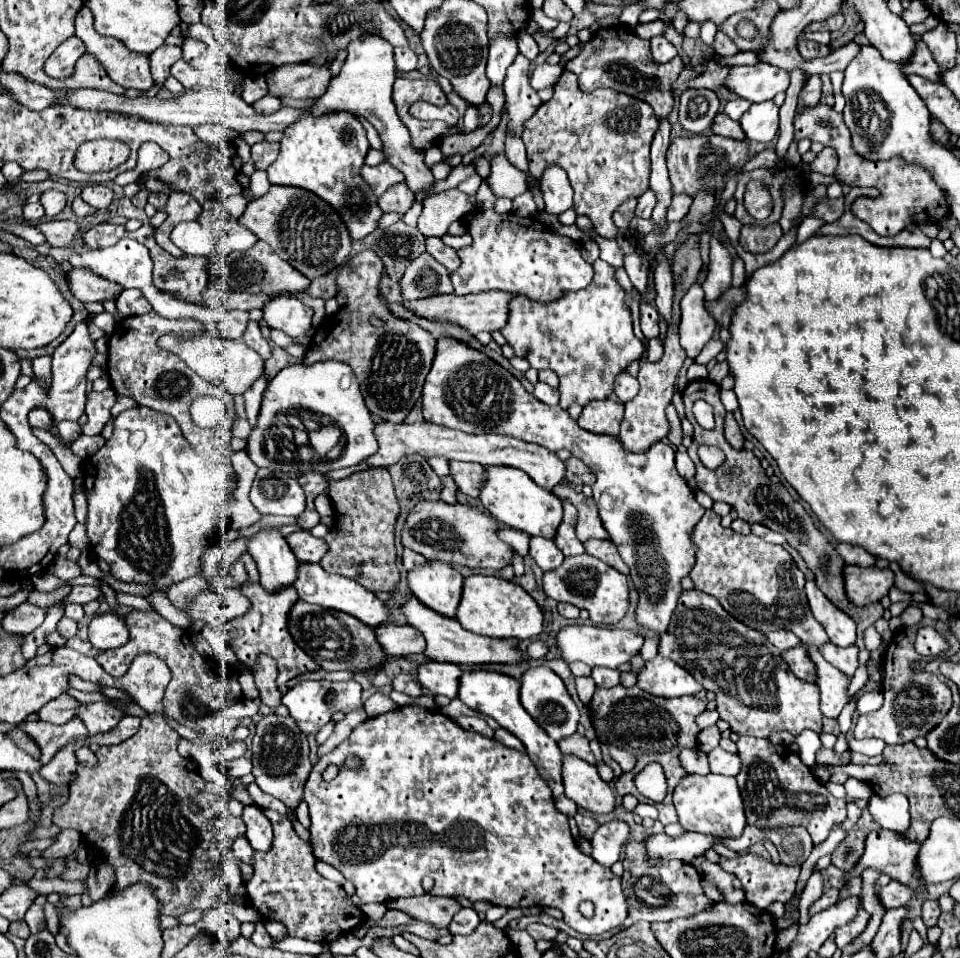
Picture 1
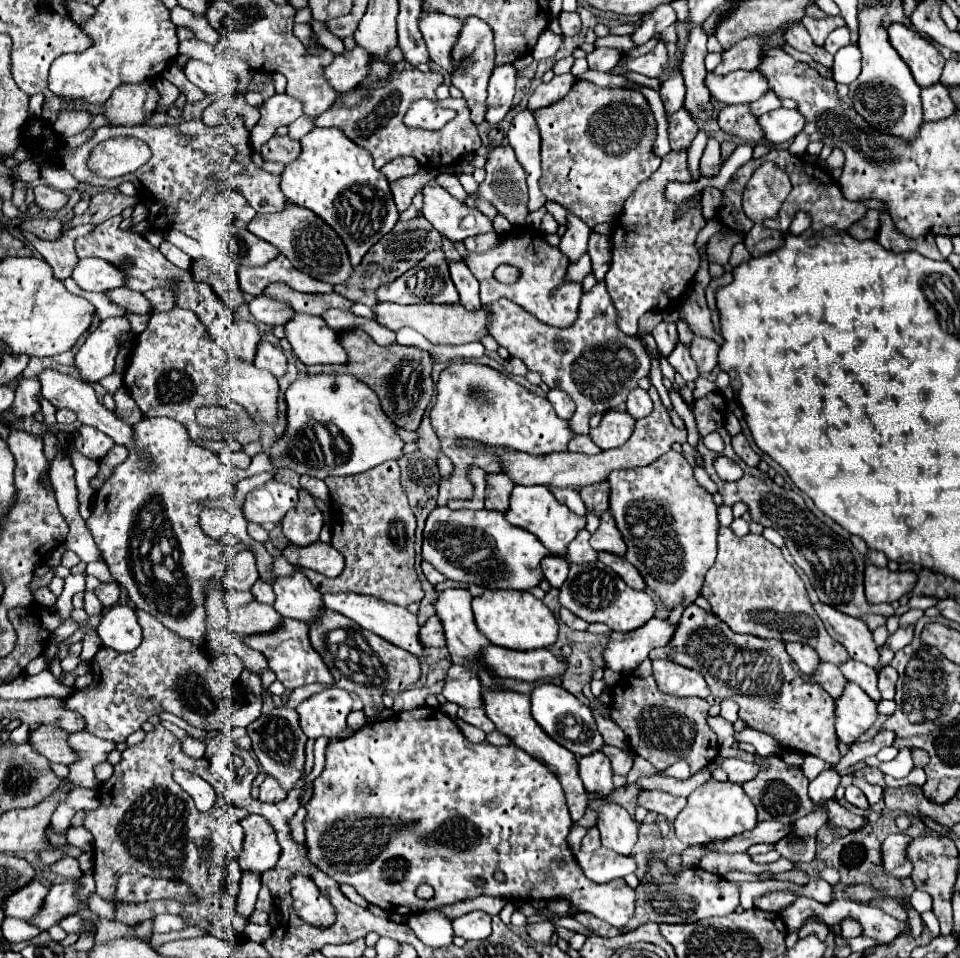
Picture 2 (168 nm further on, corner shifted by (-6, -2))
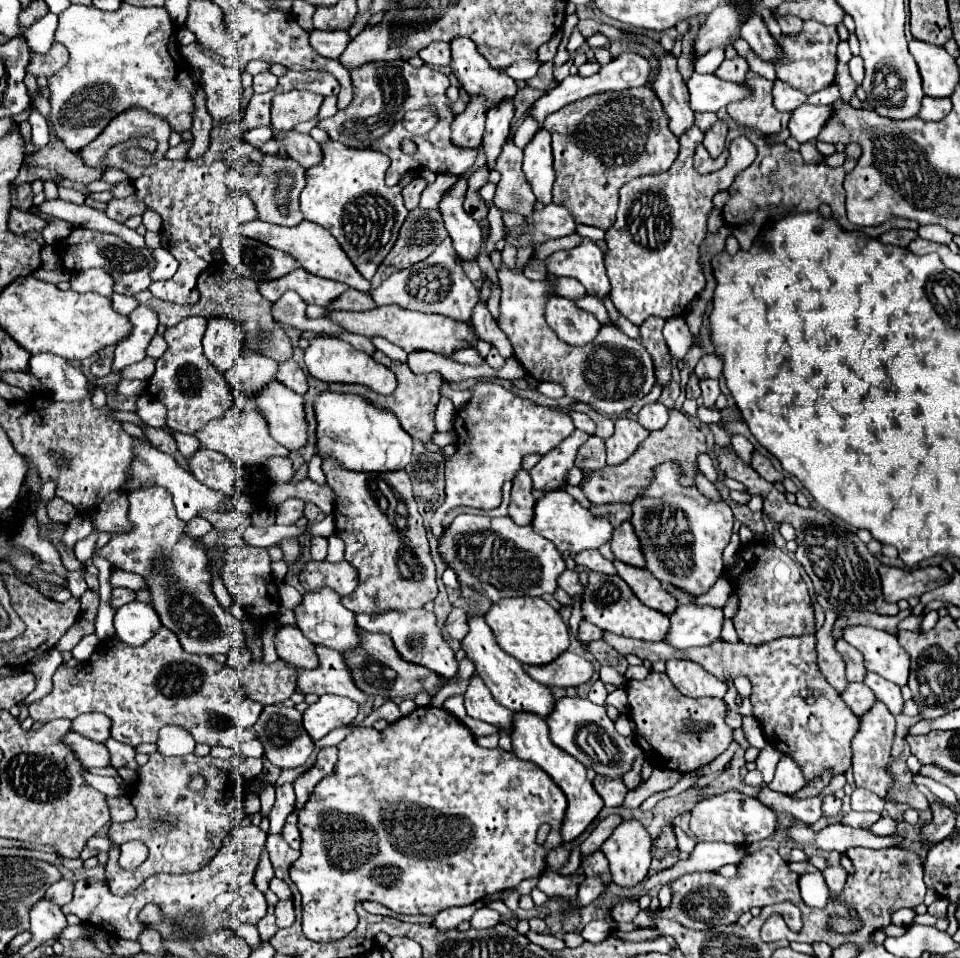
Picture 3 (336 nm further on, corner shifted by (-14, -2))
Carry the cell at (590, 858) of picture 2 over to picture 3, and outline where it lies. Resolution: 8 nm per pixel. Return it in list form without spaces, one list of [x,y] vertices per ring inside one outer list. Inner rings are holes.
[[[586,876],[586,880],[578,888],[578,908],[588,906],[592,900],[596,900],[602,894],[602,888],[604,888],[602,876],[594,876],[594,878]]]

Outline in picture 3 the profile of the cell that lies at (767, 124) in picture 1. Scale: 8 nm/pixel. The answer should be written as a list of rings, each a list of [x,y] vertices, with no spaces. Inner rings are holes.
[[[802,104],[790,116],[790,122],[788,122],[790,136],[796,138],[800,144],[812,142],[818,136],[818,132],[822,130],[824,120],[828,120],[828,114],[830,114],[828,106]]]

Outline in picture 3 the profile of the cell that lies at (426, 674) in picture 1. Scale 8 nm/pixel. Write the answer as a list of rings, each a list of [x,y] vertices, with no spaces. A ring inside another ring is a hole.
[[[474,674],[470,678],[468,690],[464,692],[464,706],[470,718],[476,720],[484,720],[488,724],[494,726],[502,726],[502,728],[510,728],[512,724],[512,714],[508,708],[502,708],[490,694],[490,690],[486,688],[486,684],[482,684],[482,678],[478,674]]]

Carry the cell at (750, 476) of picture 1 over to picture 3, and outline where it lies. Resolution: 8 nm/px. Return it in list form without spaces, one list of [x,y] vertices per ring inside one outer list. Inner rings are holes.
[[[714,444],[714,454],[718,458],[718,470],[724,476],[742,482],[750,494],[758,494],[764,498],[764,512],[768,514],[770,520],[774,520],[776,524],[788,522],[796,528],[796,544],[798,544],[796,560],[812,578],[814,588],[820,596],[824,596],[830,604],[846,610],[898,614],[898,604],[886,604],[882,598],[880,578],[878,578],[878,560],[868,552],[866,544],[856,536],[852,528],[830,518],[824,510],[790,504],[784,498],[784,494],[774,488],[772,482],[758,476],[758,472],[754,472],[754,468],[734,452],[732,444],[724,448]]]

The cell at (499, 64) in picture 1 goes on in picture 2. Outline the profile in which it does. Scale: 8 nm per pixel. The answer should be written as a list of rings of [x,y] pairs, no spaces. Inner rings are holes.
[[[512,64],[496,66],[490,84],[488,84],[488,98],[486,98],[486,122],[498,124],[504,120],[508,110],[512,108],[514,98],[514,84],[516,84],[516,70]]]

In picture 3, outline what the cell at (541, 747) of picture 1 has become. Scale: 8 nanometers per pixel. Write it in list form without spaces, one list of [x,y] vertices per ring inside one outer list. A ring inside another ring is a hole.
[[[518,712],[514,714],[512,720],[512,752],[522,758],[522,760],[530,760],[536,766],[540,766],[558,786],[560,790],[566,794],[568,798],[568,810],[566,810],[566,820],[562,824],[562,836],[564,842],[570,842],[574,838],[578,838],[588,824],[598,816],[598,812],[602,810],[604,802],[598,796],[598,792],[594,790],[592,782],[586,778],[586,768],[582,762],[578,762],[574,756],[566,754],[562,748],[558,748],[554,742],[550,742],[548,738],[548,726],[546,722],[538,716],[538,714],[530,714],[530,712]]]

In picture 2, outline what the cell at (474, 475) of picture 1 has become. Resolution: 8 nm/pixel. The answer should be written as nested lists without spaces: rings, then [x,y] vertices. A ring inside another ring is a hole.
[[[492,474],[488,476],[488,488],[486,488],[486,508],[496,512],[506,512],[510,506],[510,492],[514,488],[514,480],[510,480],[506,474]]]

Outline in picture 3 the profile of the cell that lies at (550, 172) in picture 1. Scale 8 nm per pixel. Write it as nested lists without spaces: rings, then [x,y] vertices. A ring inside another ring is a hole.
[[[582,238],[572,250],[560,250],[546,258],[546,270],[556,276],[576,278],[588,294],[604,298],[610,290],[610,282],[604,268],[604,254],[594,240]]]

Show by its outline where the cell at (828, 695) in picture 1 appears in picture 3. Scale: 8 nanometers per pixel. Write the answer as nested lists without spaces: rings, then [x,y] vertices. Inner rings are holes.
[[[876,700],[868,712],[860,716],[860,728],[856,736],[852,738],[852,768],[854,768],[854,780],[858,788],[868,788],[880,798],[886,796],[886,790],[890,786],[890,774],[888,774],[888,762],[890,762],[890,746],[894,738],[894,716],[890,710]]]

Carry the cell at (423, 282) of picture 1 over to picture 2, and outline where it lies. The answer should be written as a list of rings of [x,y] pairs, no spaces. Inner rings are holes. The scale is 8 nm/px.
[[[434,250],[426,254],[424,260],[420,260],[414,268],[404,272],[398,280],[390,284],[382,284],[376,290],[378,302],[396,302],[396,304],[456,304],[458,302],[458,290],[454,288],[448,272],[448,260],[442,250]]]

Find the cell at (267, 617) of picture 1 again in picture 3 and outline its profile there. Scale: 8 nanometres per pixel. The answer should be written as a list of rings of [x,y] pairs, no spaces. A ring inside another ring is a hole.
[[[316,644],[314,650],[318,656],[318,668],[314,668],[314,670],[298,668],[298,682],[296,682],[298,690],[302,690],[304,694],[314,692],[318,696],[340,694],[358,704],[366,702],[368,696],[364,692],[360,692],[356,688],[356,684],[352,684],[354,680],[346,668],[346,662],[342,660],[342,656],[322,644]]]

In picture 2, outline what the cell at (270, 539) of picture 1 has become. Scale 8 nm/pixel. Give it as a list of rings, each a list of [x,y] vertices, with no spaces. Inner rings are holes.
[[[300,572],[288,578],[280,576],[274,582],[274,594],[276,594],[274,610],[280,612],[284,618],[302,620],[306,624],[312,624],[324,612],[322,594]]]

